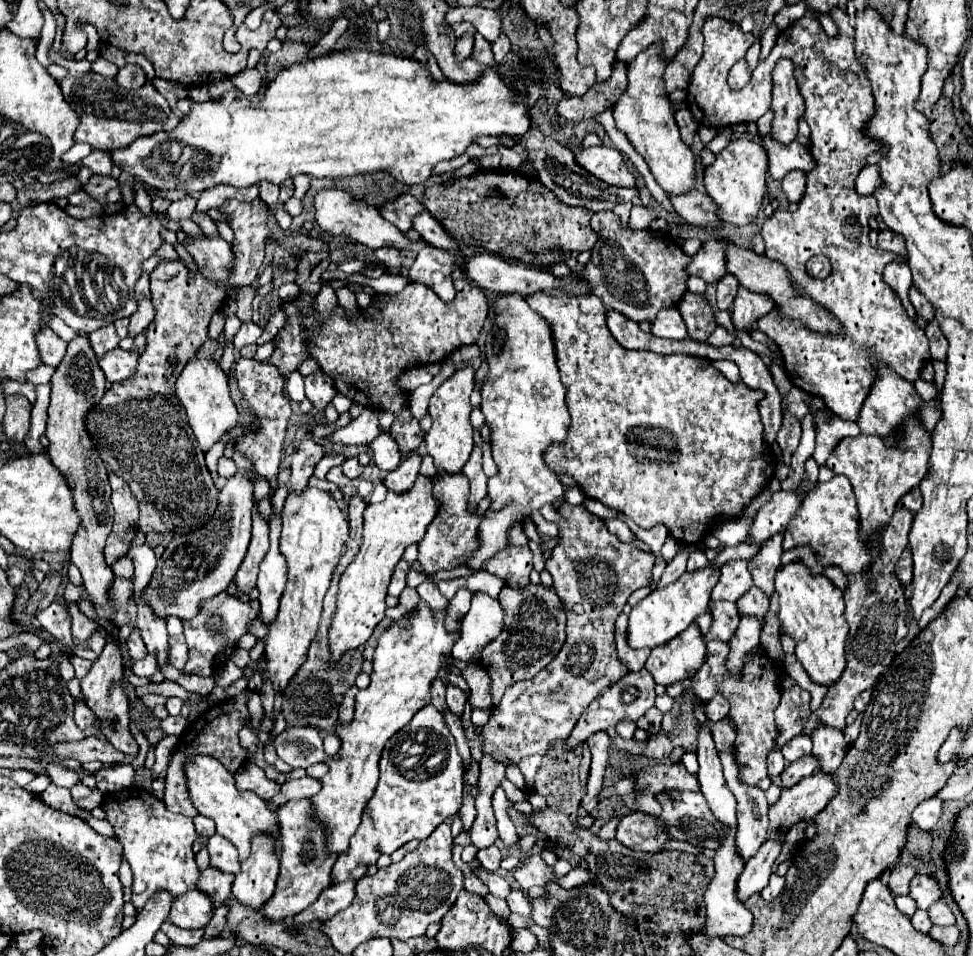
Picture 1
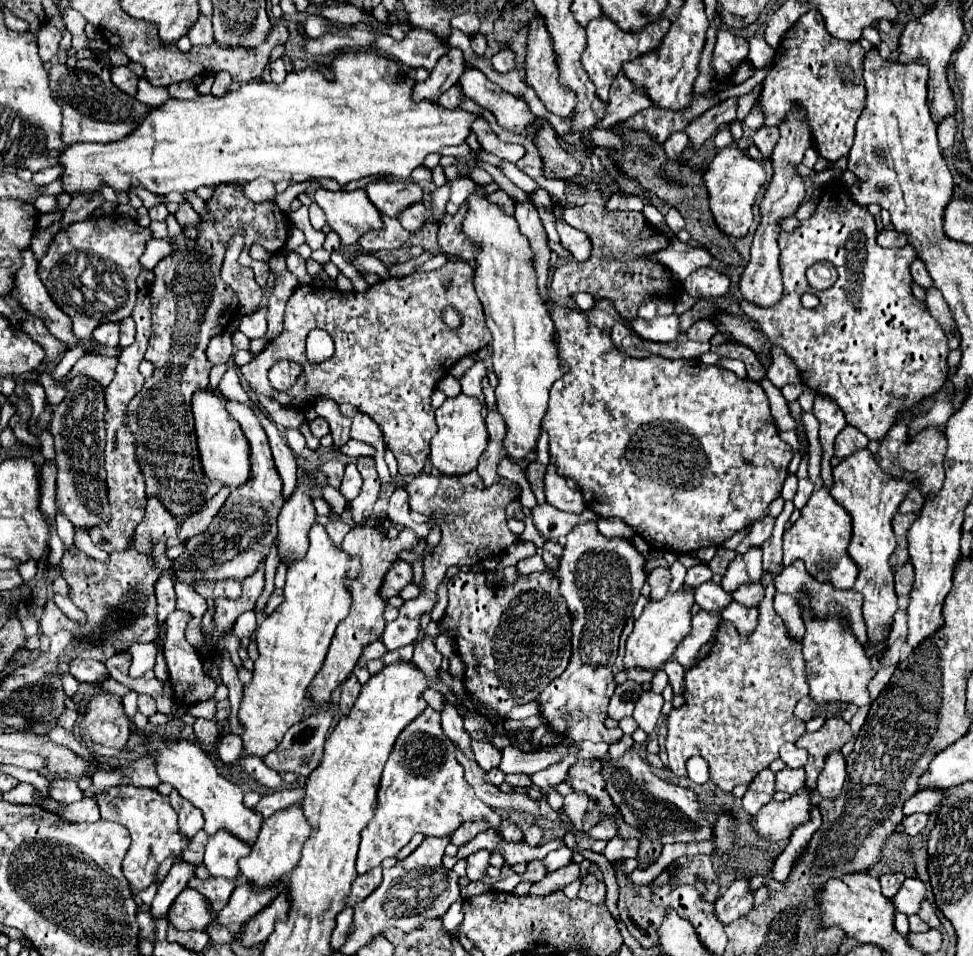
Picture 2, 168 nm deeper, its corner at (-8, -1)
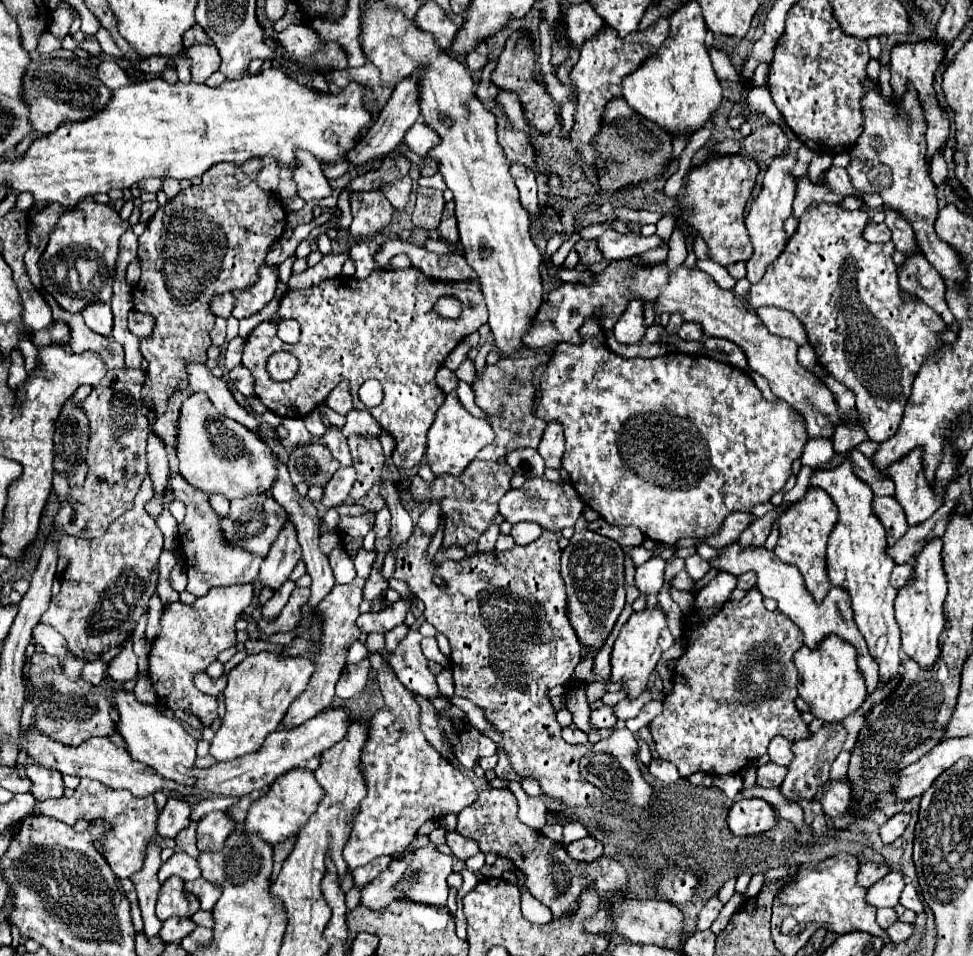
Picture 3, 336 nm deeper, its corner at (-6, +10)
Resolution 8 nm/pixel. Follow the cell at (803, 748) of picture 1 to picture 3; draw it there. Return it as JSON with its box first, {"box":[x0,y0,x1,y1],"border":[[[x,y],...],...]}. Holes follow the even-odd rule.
{"box":[767,736,793,766],"border":[[[775,736],[775,738],[769,742],[767,754],[771,756],[771,762],[781,764],[781,766],[787,766],[787,764],[793,760],[793,752],[791,752],[791,748],[789,748],[789,742],[787,742],[783,736]]]}

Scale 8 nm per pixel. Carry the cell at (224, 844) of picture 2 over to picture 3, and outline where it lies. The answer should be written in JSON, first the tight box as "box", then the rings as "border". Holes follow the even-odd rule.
{"box":[197,812,237,852],"border":[[[209,812],[197,822],[197,848],[217,852],[223,848],[225,838],[237,830],[237,824],[225,812]]]}

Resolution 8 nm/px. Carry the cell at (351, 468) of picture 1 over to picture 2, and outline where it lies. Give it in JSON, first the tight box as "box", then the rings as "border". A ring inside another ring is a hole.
{"box":[339,463,361,501],"border":[[[347,463],[345,477],[343,477],[339,491],[345,495],[347,501],[353,501],[357,497],[357,493],[361,491],[361,475],[359,475],[359,469],[355,463]]]}

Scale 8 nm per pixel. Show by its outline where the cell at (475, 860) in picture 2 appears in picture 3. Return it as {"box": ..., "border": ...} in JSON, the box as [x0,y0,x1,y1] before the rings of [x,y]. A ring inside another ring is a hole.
{"box":[445,832,479,860],"border":[[[447,832],[445,842],[447,842],[447,846],[451,848],[453,856],[459,858],[459,860],[467,860],[469,856],[473,856],[473,854],[479,852],[479,850],[477,850],[477,844],[475,844],[473,840],[461,838],[457,832]]]}

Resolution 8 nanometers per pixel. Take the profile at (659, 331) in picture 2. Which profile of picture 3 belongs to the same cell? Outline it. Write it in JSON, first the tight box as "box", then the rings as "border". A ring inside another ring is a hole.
{"box":[613,300,645,344],"border":[[[633,300],[627,306],[623,316],[615,324],[613,334],[621,344],[637,344],[637,342],[641,342],[641,338],[645,334],[645,326],[643,326],[643,310],[641,310],[639,302]]]}

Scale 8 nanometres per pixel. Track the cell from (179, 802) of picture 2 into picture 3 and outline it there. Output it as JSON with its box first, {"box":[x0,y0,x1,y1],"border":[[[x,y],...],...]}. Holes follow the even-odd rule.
{"box":[157,798,189,838],"border":[[[169,798],[163,812],[159,814],[157,832],[165,838],[175,838],[181,830],[189,826],[189,804],[181,798]]]}

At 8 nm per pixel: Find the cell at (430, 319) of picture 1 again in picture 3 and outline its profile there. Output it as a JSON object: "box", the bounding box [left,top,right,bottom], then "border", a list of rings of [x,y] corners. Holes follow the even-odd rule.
{"box":[243,268,487,470],"border":[[[403,268],[403,270],[377,270],[365,280],[337,276],[331,280],[325,280],[317,286],[311,286],[307,290],[287,290],[279,302],[277,310],[279,318],[293,318],[301,324],[301,340],[297,344],[285,344],[277,338],[277,322],[267,320],[261,322],[247,338],[245,350],[243,350],[243,366],[251,370],[255,378],[255,396],[263,402],[267,410],[273,414],[285,418],[305,418],[315,410],[319,404],[323,404],[329,396],[329,392],[343,380],[349,382],[349,390],[353,396],[353,408],[361,410],[365,404],[359,400],[357,390],[361,384],[369,378],[375,378],[383,386],[383,402],[369,412],[373,418],[381,424],[381,428],[389,434],[393,434],[397,446],[393,450],[393,462],[397,468],[411,470],[417,466],[423,458],[425,446],[427,446],[427,430],[433,424],[435,412],[445,400],[445,394],[435,384],[435,372],[443,366],[443,360],[449,356],[449,352],[469,334],[477,332],[479,326],[487,322],[487,308],[485,300],[481,296],[479,286],[473,280],[467,282],[455,282],[445,284],[441,280],[433,280],[425,276],[417,268]],[[441,296],[453,296],[461,302],[463,310],[459,318],[449,320],[435,312],[435,304]],[[279,350],[291,352],[299,360],[297,374],[287,382],[275,382],[267,374],[267,360]]]}

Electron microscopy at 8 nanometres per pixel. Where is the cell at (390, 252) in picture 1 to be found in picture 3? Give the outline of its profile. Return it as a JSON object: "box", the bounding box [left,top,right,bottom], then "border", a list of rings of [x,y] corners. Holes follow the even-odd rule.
{"box":[349,190,393,236],"border":[[[381,190],[351,192],[351,214],[353,222],[349,232],[353,236],[371,236],[381,232],[391,222],[393,206]]]}

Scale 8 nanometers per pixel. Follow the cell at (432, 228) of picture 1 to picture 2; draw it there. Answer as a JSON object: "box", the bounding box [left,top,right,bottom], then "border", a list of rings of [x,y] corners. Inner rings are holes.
{"box":[397,203,427,233],"border":[[[415,203],[413,207],[405,209],[397,219],[409,233],[415,233],[421,227],[425,227],[425,223],[427,223],[427,207],[423,203]]]}

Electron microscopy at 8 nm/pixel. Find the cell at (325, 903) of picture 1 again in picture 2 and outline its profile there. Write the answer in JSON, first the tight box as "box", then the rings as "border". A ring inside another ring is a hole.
{"box":[347,866,381,907],"border":[[[381,866],[367,871],[365,875],[359,875],[353,881],[353,889],[351,889],[349,897],[347,897],[347,905],[353,907],[357,901],[363,901],[379,883],[381,883]]]}

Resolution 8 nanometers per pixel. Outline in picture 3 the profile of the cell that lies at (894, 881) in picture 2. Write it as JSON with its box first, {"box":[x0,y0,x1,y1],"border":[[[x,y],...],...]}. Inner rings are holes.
{"box":[857,862,889,888],"border":[[[863,862],[859,866],[859,876],[857,876],[857,882],[863,886],[863,888],[869,888],[873,886],[877,880],[881,880],[885,874],[889,872],[889,866],[887,864],[875,864],[875,862]]]}

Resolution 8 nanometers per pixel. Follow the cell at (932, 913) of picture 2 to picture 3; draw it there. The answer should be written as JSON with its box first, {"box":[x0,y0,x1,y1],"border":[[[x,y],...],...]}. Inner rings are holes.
{"box":[899,884,923,912],"border":[[[905,884],[903,892],[901,892],[899,902],[901,902],[905,908],[913,910],[913,912],[923,912],[923,902],[921,902],[921,898],[919,898],[917,890],[913,888],[913,884]]]}

